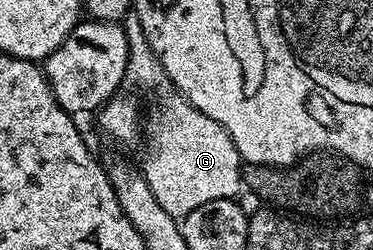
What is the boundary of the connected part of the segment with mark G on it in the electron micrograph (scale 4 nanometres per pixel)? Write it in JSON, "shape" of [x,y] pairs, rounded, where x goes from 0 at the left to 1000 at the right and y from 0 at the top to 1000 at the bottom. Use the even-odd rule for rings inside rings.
{"shape":[[[359,64],[343,68],[327,92],[327,108],[346,160],[338,324],[354,328],[373,360],[397,360],[399,372],[416,376],[405,392],[405,444],[397,456],[391,444],[389,456],[394,620],[383,632],[378,692],[383,716],[399,736],[399,752],[410,752],[410,784],[421,784],[432,832],[442,832],[442,848],[453,848],[453,864],[464,864],[472,880],[488,880],[501,868],[507,848],[517,848],[517,832],[539,832],[539,816],[560,816],[560,800],[638,796],[643,788],[641,760],[654,756],[651,664],[614,528],[603,528],[603,512],[592,512],[592,496],[582,496],[582,480],[560,480],[560,464],[550,464],[550,448],[531,440],[461,348],[448,292],[432,272],[432,240],[421,240],[378,96]]]}

